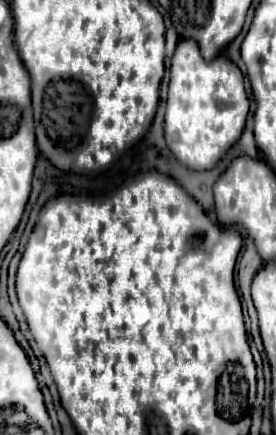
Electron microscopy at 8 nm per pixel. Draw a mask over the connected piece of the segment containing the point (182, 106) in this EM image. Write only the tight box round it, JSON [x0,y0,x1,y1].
[165,40,249,170]

